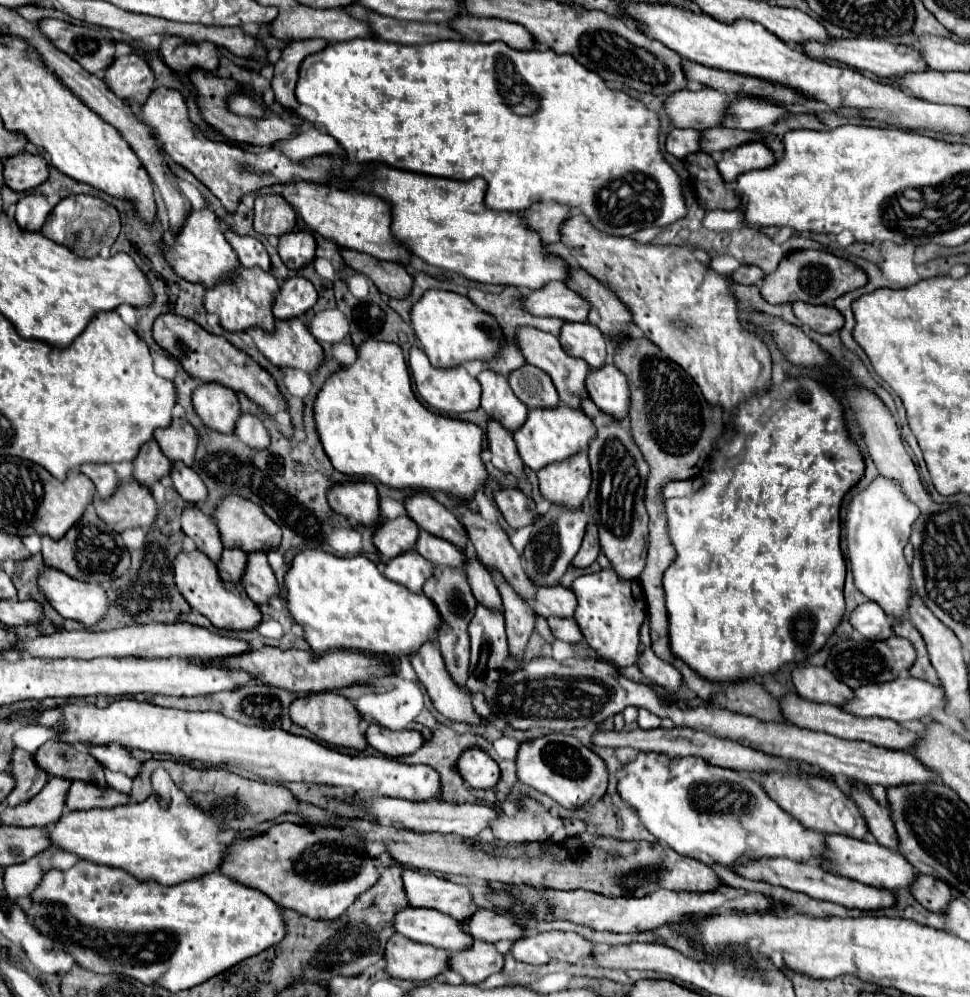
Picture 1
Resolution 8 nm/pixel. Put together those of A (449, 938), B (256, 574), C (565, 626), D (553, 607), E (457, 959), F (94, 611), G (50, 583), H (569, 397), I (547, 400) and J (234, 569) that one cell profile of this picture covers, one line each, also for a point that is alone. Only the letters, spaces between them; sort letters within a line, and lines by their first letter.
A
B
C
D
E
F G
H
I
J

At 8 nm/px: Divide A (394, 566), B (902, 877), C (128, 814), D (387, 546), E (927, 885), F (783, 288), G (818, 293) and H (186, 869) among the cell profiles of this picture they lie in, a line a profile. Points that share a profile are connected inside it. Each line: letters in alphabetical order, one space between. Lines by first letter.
A
B
C H
D
E
F G

